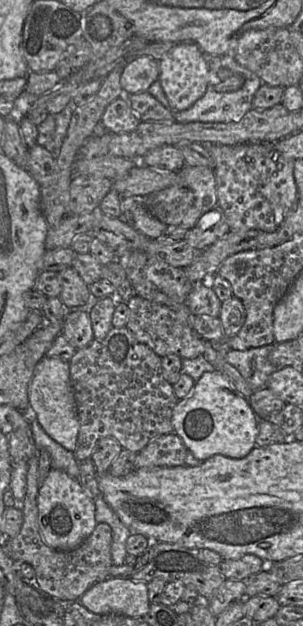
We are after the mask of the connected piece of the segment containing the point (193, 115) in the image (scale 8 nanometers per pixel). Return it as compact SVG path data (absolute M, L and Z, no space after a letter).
M231 53L221 56L222 67L227 68L244 77L243 86L233 92L217 92L213 86L221 82L217 77L217 70L209 71L209 85L205 94L199 98L190 108L182 111L173 111L174 120L181 123L188 122L213 122L228 123L239 121L249 110L253 109L253 99L263 81L252 71L241 66Z

